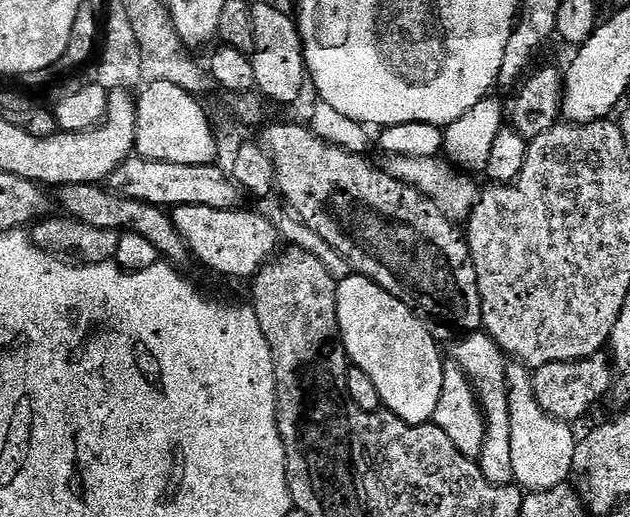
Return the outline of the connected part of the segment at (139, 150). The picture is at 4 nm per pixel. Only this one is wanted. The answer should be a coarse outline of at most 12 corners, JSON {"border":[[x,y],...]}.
{"border":[[147,82],[136,153],[210,165],[216,133],[193,94]]}

